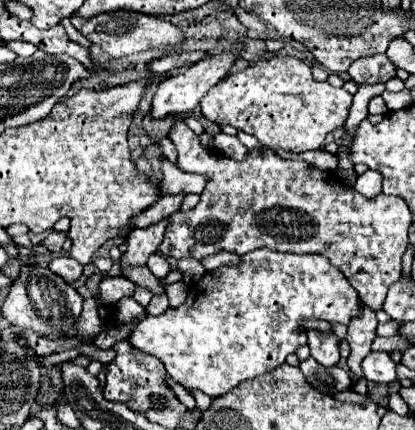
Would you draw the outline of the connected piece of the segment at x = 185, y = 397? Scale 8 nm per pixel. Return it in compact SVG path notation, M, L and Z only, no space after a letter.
M167 376L167 382L171 384L171 388L175 390L175 394L177 394L177 398L189 408L189 410L195 410L195 398L191 396L191 392L187 392L179 382L175 382L171 376Z

